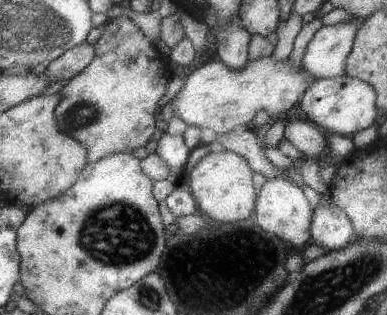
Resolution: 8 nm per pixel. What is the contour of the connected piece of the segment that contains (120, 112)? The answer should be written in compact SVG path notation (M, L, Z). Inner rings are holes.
M119 16L108 19L104 25L105 30L94 44L93 60L59 90L61 100L56 106L60 129L88 149L88 163L121 152L132 153L135 148L143 148L149 142L149 138L155 134L157 102L161 100L165 86L171 78L171 74L165 70L161 56L145 38L145 33L135 26L135 22L131 22L127 16Z

